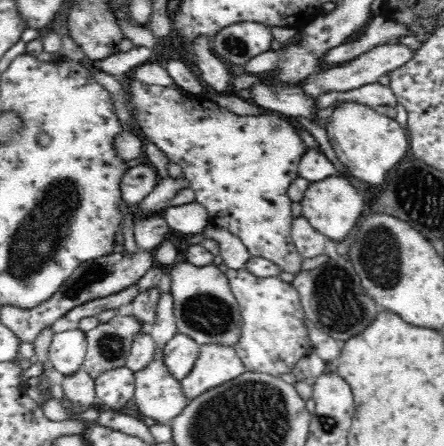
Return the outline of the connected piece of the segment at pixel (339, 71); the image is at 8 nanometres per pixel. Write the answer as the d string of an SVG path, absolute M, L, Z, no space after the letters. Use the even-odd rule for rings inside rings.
M381 45L375 47L373 51L361 55L352 61L347 61L339 65L333 65L317 74L313 74L301 85L304 95L312 101L317 101L321 95L330 93L345 93L362 85L376 83L381 76L387 76L391 71L402 67L407 61L413 58L413 53L405 45Z

